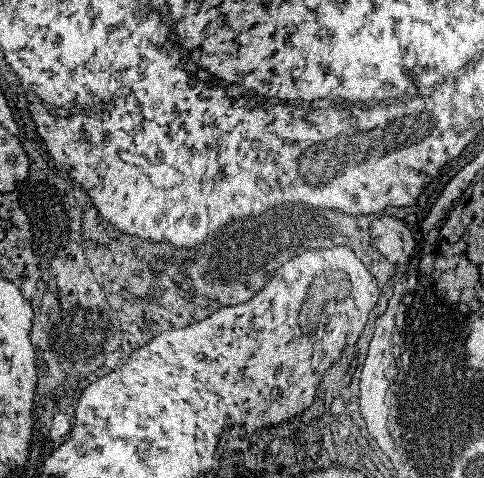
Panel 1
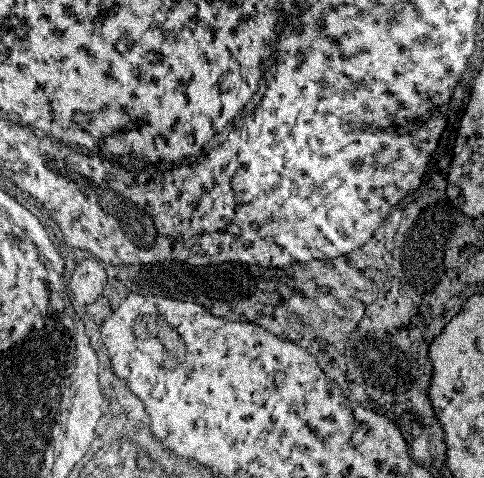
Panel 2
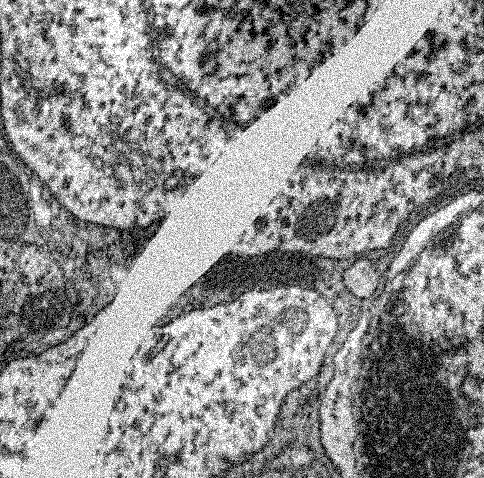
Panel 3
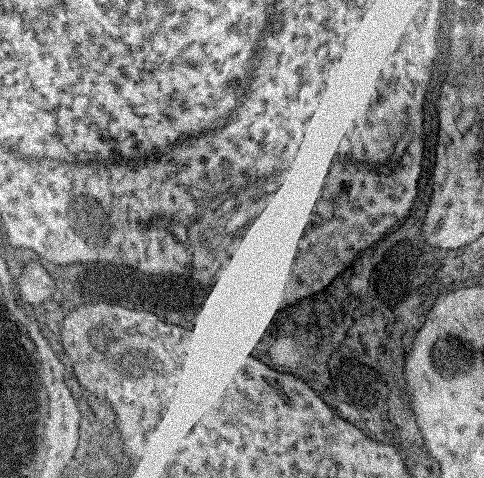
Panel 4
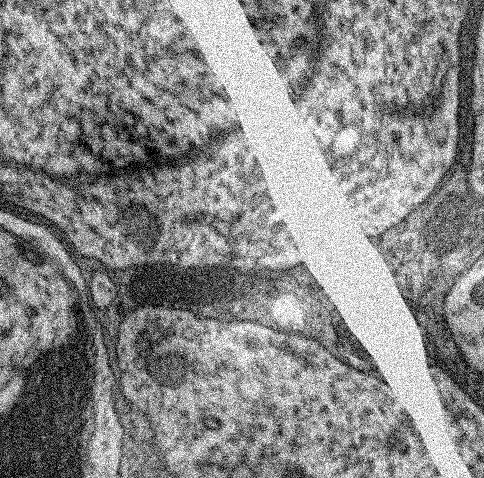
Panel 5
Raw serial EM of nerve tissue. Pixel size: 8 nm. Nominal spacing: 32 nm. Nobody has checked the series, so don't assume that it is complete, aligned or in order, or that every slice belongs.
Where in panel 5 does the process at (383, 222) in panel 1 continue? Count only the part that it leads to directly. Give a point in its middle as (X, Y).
(103, 289)

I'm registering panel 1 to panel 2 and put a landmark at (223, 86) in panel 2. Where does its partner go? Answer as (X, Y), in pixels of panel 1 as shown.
(231, 53)

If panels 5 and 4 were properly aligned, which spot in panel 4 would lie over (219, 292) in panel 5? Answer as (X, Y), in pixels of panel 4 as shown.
(183, 302)

